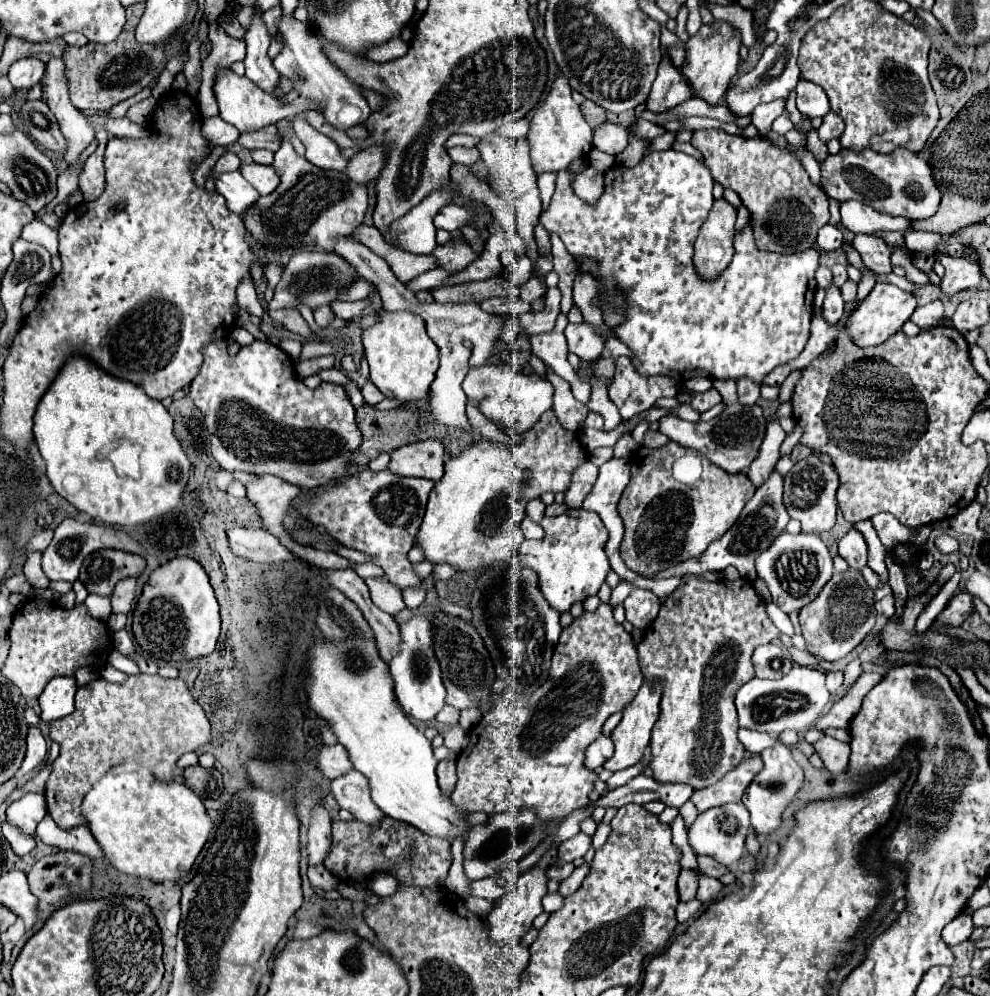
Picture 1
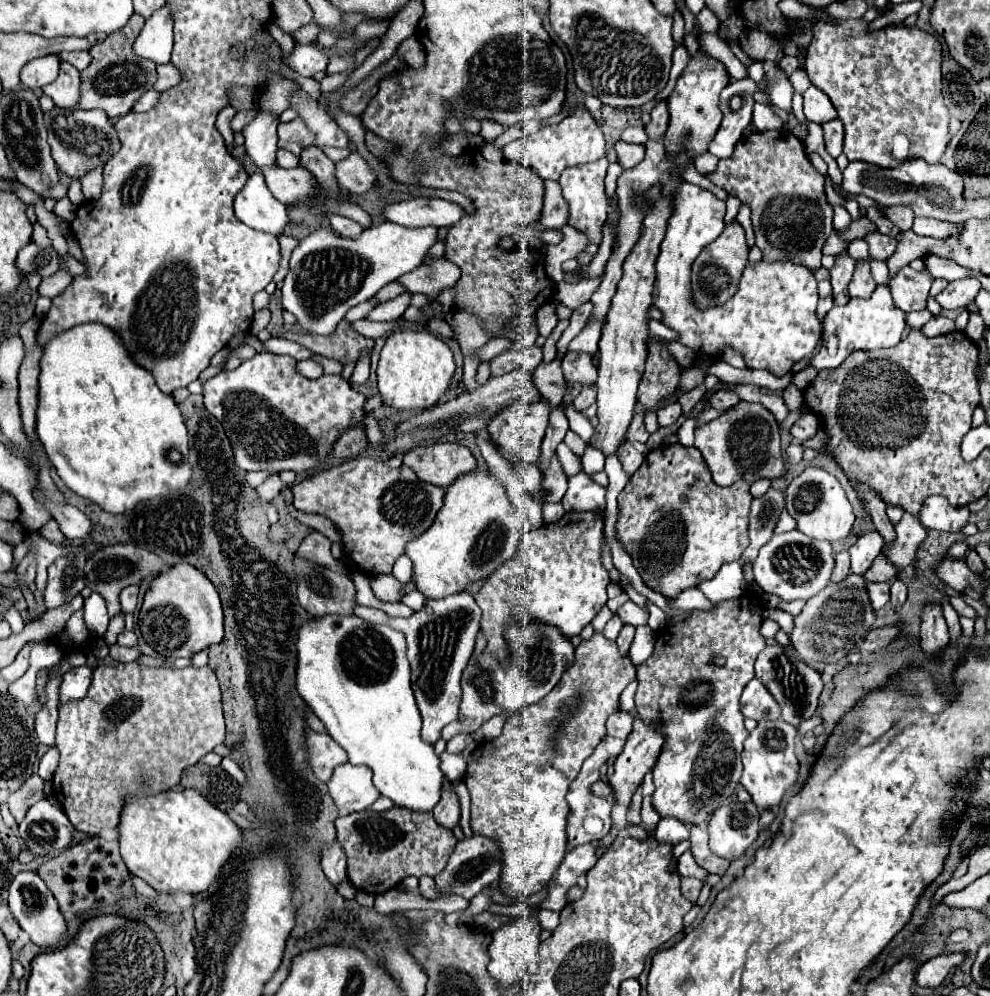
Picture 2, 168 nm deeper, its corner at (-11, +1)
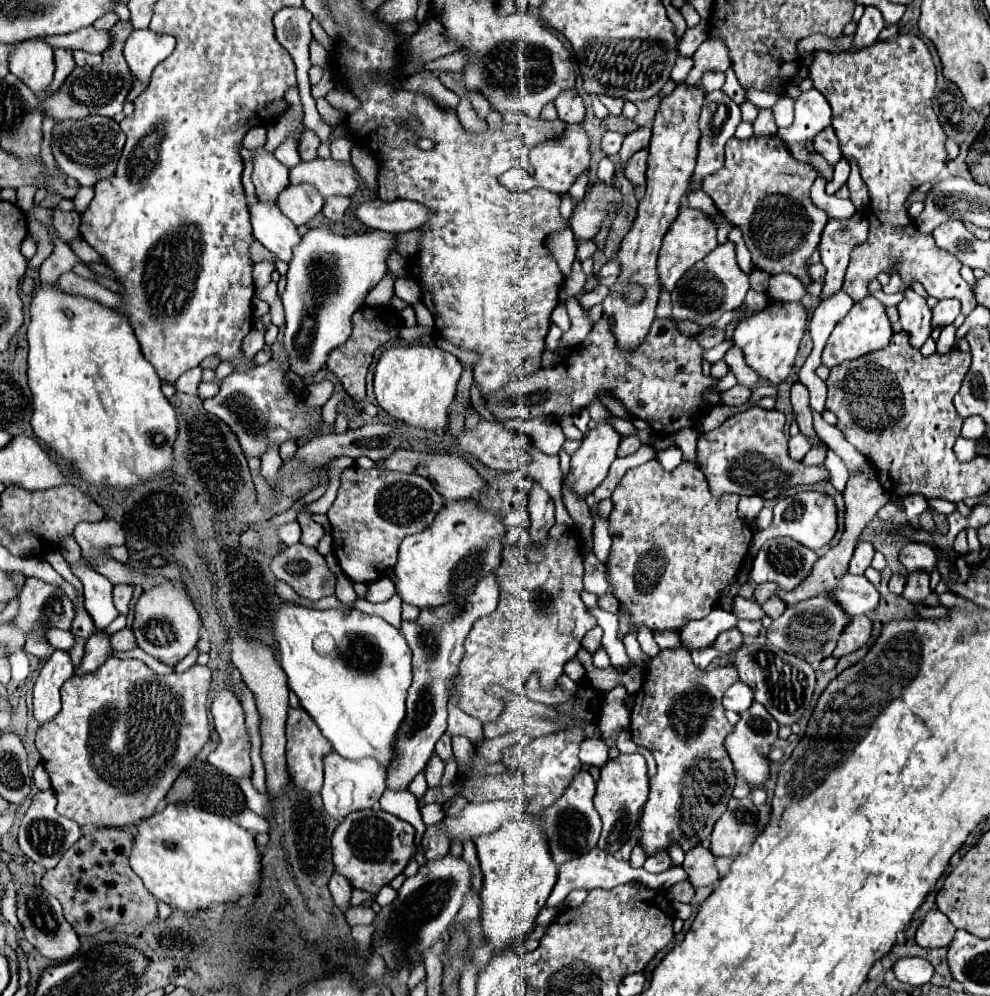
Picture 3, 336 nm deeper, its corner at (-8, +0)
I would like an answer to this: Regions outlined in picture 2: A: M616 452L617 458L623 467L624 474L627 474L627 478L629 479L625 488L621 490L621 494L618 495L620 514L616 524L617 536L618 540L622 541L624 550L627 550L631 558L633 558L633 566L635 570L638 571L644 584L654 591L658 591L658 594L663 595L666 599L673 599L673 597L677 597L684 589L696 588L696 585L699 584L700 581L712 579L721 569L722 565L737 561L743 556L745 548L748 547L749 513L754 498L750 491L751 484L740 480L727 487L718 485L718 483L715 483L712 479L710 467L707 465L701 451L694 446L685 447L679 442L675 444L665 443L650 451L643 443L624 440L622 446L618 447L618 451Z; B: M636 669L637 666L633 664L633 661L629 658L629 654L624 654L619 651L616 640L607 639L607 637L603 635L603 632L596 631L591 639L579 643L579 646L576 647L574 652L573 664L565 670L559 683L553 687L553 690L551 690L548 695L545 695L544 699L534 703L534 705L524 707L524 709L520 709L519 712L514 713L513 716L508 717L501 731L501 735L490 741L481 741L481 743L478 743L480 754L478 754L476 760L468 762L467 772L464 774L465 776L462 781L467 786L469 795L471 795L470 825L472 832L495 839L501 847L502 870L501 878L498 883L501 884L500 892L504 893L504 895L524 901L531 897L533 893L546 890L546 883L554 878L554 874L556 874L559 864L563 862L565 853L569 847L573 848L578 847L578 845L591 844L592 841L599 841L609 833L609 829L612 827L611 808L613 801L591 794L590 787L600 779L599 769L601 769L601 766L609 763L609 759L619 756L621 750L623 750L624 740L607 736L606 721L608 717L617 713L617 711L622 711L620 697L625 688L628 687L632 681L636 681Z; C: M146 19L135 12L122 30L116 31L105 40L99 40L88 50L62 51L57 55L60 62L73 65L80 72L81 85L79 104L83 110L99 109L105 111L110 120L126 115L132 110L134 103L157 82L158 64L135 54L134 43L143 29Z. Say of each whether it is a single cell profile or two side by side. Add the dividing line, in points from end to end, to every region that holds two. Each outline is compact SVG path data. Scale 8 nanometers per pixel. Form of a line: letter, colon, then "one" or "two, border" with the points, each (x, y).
A: two, border (648, 450), (641, 465), (628, 478)
B: two, border (606, 735), (582, 763), (565, 795), (570, 808), (566, 825), (569, 846)
C: two, border (88, 50), (91, 60), (79, 71)

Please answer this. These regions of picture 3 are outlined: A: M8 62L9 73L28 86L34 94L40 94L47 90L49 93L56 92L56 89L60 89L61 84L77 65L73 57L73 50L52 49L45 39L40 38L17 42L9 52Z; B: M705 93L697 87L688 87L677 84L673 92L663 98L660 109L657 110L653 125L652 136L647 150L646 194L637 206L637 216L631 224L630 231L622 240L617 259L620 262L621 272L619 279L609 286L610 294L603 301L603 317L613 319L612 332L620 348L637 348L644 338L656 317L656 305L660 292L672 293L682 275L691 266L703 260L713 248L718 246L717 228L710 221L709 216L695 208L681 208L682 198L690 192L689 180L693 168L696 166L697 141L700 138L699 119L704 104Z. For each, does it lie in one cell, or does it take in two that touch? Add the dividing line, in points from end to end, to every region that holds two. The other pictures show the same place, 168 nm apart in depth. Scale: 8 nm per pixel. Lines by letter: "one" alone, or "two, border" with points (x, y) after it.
A: two, border (55, 49), (53, 51), (54, 71), (49, 90)
B: two, border (681, 208), (663, 236), (658, 253), (657, 271), (661, 290)

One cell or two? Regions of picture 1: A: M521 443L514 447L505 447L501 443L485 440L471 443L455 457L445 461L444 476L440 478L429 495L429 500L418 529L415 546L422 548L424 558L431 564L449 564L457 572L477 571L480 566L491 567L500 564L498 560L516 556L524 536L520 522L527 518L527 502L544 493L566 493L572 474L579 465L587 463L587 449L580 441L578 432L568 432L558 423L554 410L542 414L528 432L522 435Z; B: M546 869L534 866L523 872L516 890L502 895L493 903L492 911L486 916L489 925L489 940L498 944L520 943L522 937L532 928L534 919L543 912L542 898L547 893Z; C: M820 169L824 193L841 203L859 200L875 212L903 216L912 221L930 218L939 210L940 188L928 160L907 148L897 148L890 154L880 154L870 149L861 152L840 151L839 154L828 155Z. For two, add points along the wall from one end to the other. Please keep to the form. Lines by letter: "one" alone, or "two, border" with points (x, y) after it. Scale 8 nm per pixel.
A: one
B: one
C: one

